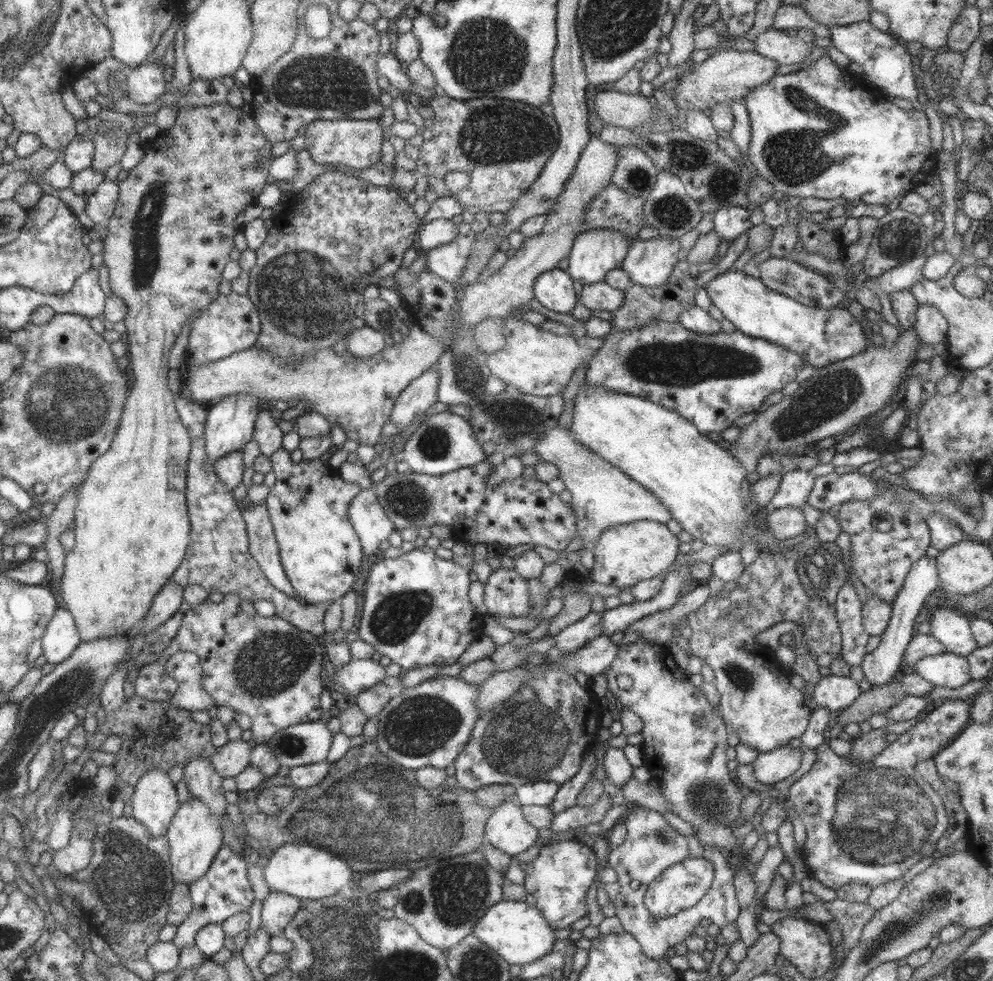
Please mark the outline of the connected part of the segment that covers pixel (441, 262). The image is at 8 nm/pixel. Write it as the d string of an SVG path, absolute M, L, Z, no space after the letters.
M462 222L458 226L458 234L451 242L426 250L427 271L450 283L459 282L461 271L467 265L467 257L471 251L474 233L469 223Z

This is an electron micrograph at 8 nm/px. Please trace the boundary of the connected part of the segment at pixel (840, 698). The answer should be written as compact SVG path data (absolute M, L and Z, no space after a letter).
M829 673L820 677L813 689L813 700L816 706L829 711L841 711L859 696L859 687L848 676L837 676Z

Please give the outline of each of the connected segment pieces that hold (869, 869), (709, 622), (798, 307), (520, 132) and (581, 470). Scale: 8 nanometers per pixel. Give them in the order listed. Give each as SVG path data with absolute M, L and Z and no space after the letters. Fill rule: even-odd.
M977 695L966 699L944 699L924 718L917 717L915 724L867 763L851 763L849 757L838 756L831 751L826 740L815 748L815 761L811 768L790 785L787 793L787 804L792 805L805 827L806 840L800 852L808 877L833 891L850 883L873 889L901 878L911 866L934 852L948 821L943 805L931 805L927 792L933 792L933 789L917 774L915 765L917 761L935 758L937 752L970 723L975 699ZM812 802L819 805L819 812L809 816L804 813L803 807Z
M808 523L803 533L803 541L793 545L785 553L759 553L753 562L744 567L731 591L717 592L687 616L687 624L691 629L691 636L688 638L690 654L702 658L712 670L715 679L713 684L719 694L719 703L714 706L713 712L723 720L728 732L737 734L738 742L755 748L758 752L769 752L787 745L793 738L800 738L806 729L810 709L805 705L803 694L789 683L789 674L776 658L774 651L755 640L757 633L777 622L787 620L802 626L807 651L818 655L841 650L840 630L835 620L834 606L830 606L824 598L817 599L807 595L803 577L795 566L799 558L811 555L817 547L813 523Z
M742 270L717 274L703 287L711 304L733 323L738 332L753 340L778 344L816 369L862 353L873 342L864 334L858 320L847 311L846 304L829 309L805 306L767 288L759 277Z
M438 93L429 98L429 106L433 110L432 136L418 147L414 172L426 176L427 190L434 190L438 197L449 196L443 183L447 172L467 172L469 183L452 197L472 214L511 209L515 199L535 181L559 141L554 118L523 102L495 97L455 100Z
M555 424L555 426L549 428L549 430L545 430L545 432L537 438L537 442L535 442L535 446L531 448L531 451L537 453L543 462L556 465L556 468L559 470L558 478L562 480L564 488L570 492L571 500L569 504L571 504L571 508L573 508L575 526L577 526L574 538L581 540L579 549L575 552L590 549L591 546L595 544L595 540L599 538L599 534L601 534L605 528L615 526L615 524L625 524L635 522L635 520L650 520L665 524L667 520L671 518L669 509L659 503L659 499L657 499L651 491L647 491L647 489L641 487L639 483L635 483L635 480L631 480L631 478L628 478L623 472L609 465L605 460L596 456L594 452L591 452L589 448L585 448L583 444L575 442L575 440L571 438L571 432L559 427L558 424Z

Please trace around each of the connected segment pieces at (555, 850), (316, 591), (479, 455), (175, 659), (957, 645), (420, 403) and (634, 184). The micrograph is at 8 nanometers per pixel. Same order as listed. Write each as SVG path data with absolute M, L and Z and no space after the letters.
M575 840L540 845L537 858L522 865L525 892L535 899L535 906L550 928L568 928L569 924L586 914L585 898L594 882L597 866L597 858L590 844Z
M283 447L275 450L270 460L272 471L275 473L275 482L269 487L264 504L269 520L273 524L280 563L287 580L305 604L327 604L337 598L341 599L345 592L352 590L355 574L359 572L359 564L363 558L358 536L347 520L347 507L361 487L341 480L336 469L322 464L319 459L310 462L300 461L295 464L290 459L290 452Z
M447 411L427 417L407 438L399 454L398 460L407 463L410 471L431 476L471 467L486 460L481 443L475 438L467 420Z
M177 651L164 664L165 674L176 682L174 695L167 705L188 711L207 710L215 705L215 700L201 688L201 666L194 652Z
M938 604L932 610L929 634L945 647L945 652L966 657L977 648L970 631L970 618L957 610Z
M435 366L425 370L416 380L411 380L396 399L389 415L389 422L401 432L411 424L415 416L423 415L437 402L438 385L439 374Z
M634 145L617 149L617 162L611 173L611 183L627 194L645 200L655 184L658 168L647 153Z

